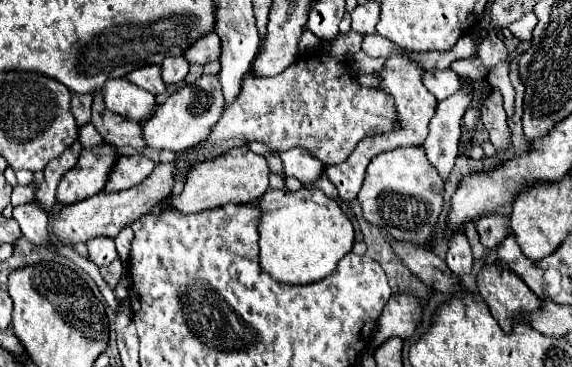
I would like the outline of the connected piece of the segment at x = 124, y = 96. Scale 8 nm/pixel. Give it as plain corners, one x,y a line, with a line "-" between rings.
125,77
107,81
101,93
105,107
127,119
149,119
157,109
155,95
147,93
145,89
139,89
137,85
131,85
131,81
127,81

